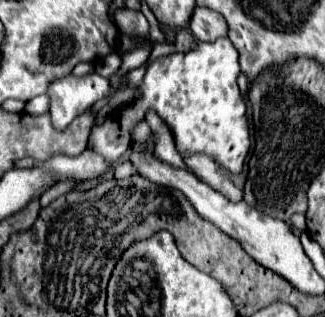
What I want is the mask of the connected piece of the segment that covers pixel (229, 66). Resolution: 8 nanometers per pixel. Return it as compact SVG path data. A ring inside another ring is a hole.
M227 38L215 42L199 42L187 52L173 52L161 56L147 66L145 78L139 86L141 98L113 110L101 126L93 126L89 146L101 156L117 162L131 150L131 132L137 122L145 120L147 110L155 110L169 126L177 152L187 158L191 154L205 154L217 160L231 176L241 174L245 156L249 152L249 124L245 98L237 86L239 62L237 50Z

